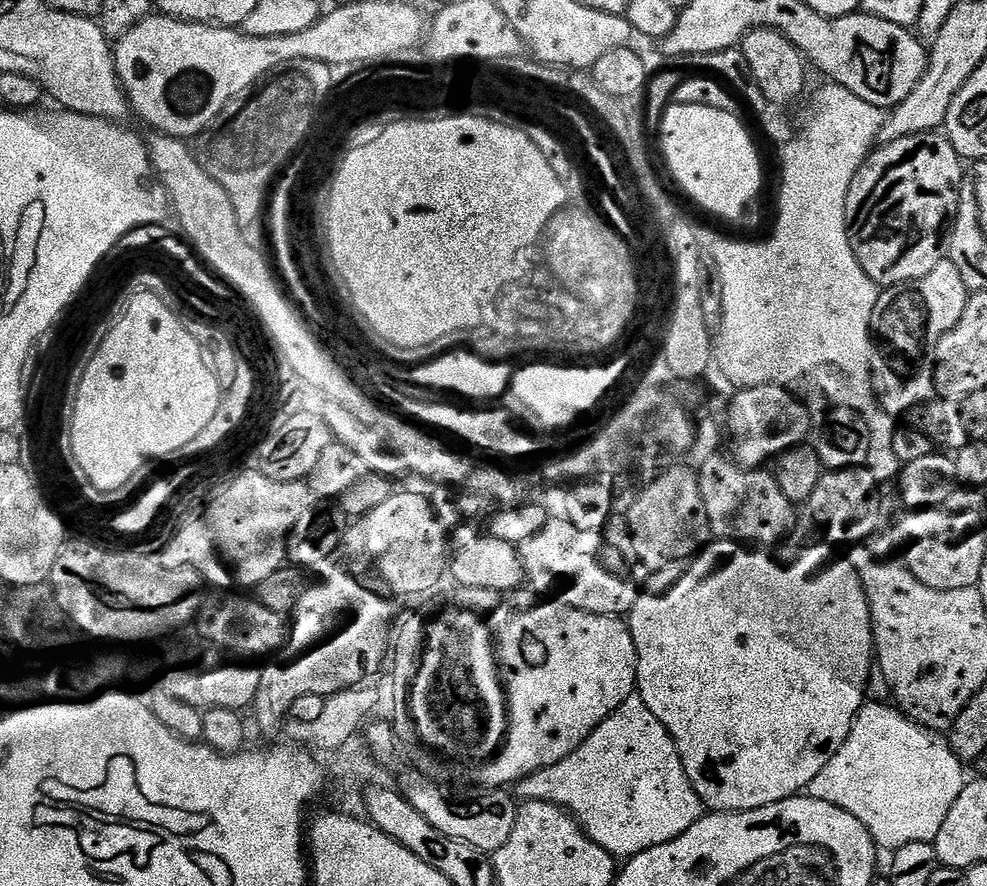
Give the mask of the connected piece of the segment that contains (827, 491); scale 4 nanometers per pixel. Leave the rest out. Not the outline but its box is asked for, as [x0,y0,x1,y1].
[806,466,880,545]

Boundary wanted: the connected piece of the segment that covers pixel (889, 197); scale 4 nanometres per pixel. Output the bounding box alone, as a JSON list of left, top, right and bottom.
[846,130,966,286]

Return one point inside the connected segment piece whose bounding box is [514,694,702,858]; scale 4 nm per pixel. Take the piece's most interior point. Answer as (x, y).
(626, 786)

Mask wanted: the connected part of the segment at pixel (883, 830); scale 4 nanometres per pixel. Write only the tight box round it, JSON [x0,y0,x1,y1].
[806,703,966,850]

